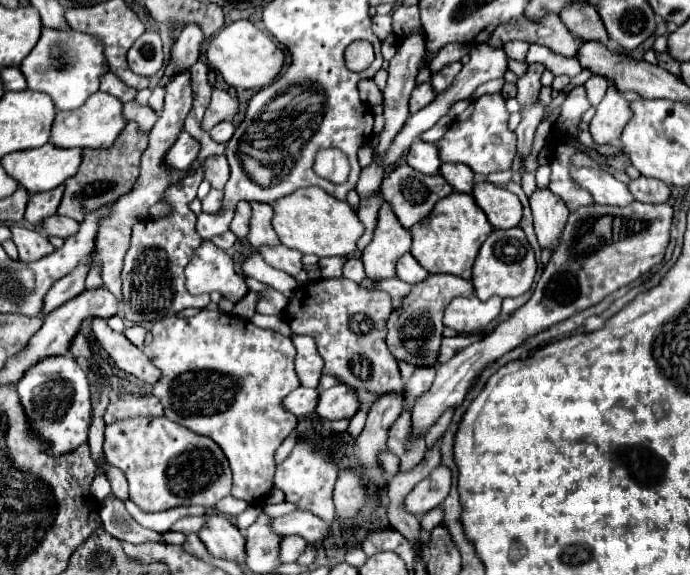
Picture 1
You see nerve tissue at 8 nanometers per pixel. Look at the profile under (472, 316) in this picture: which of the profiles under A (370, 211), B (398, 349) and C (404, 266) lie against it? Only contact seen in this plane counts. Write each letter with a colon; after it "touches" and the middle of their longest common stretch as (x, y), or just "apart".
A: apart
B: touches (448, 305)
C: apart

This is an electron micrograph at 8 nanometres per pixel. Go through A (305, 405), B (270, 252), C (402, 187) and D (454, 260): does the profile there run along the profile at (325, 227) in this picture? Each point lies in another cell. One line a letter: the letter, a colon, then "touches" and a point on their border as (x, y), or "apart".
A: apart
B: touches (291, 248)
C: apart
D: apart

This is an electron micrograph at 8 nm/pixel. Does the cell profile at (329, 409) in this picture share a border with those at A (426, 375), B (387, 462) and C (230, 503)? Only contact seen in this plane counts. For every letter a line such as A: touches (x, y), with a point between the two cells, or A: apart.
A: apart
B: apart
C: apart

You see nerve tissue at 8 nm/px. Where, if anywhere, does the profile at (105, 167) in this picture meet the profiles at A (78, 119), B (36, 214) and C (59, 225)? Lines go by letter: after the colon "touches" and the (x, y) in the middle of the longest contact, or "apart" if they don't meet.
A: touches (109, 145)
B: touches (61, 198)
C: touches (69, 216)

